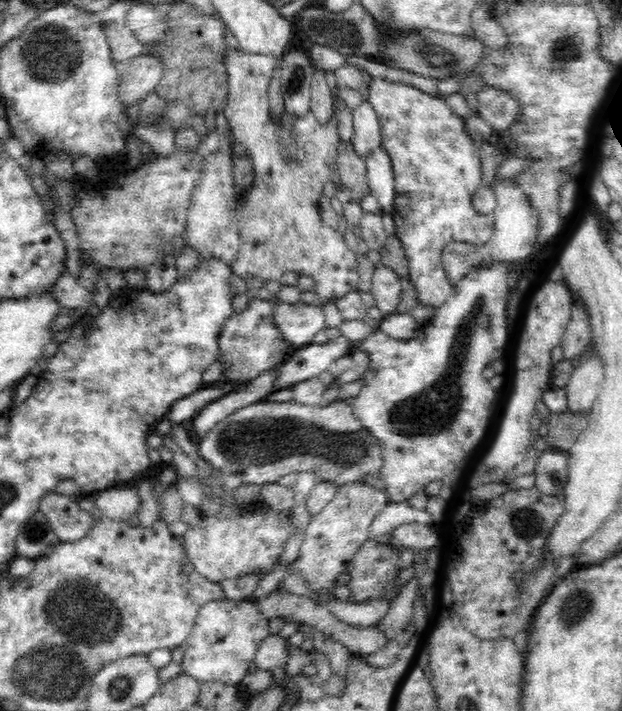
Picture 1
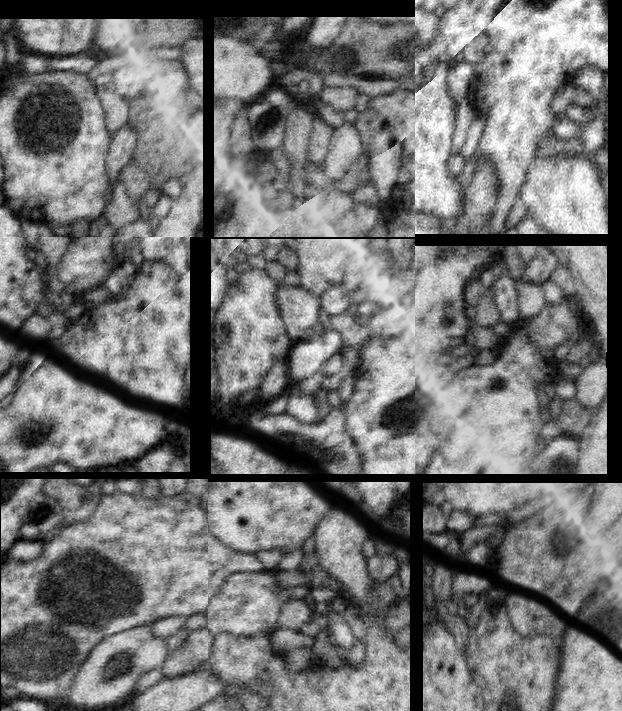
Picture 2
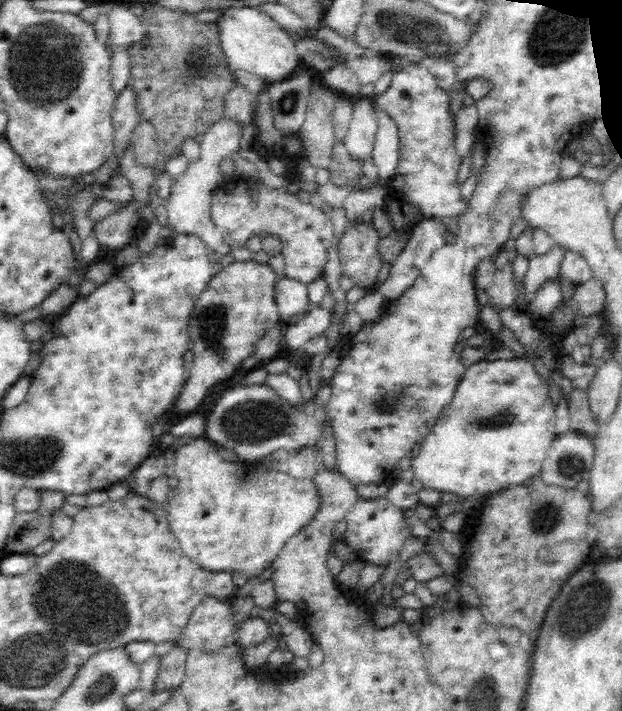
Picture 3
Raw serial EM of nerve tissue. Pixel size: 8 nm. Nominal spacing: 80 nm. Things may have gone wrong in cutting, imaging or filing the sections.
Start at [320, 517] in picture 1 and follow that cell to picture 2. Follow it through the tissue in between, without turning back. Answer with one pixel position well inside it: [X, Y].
[432, 708]

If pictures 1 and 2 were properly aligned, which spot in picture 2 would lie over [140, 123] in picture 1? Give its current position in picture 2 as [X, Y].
[122, 182]

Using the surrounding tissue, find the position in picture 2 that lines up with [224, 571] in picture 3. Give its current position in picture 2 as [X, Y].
[257, 554]

